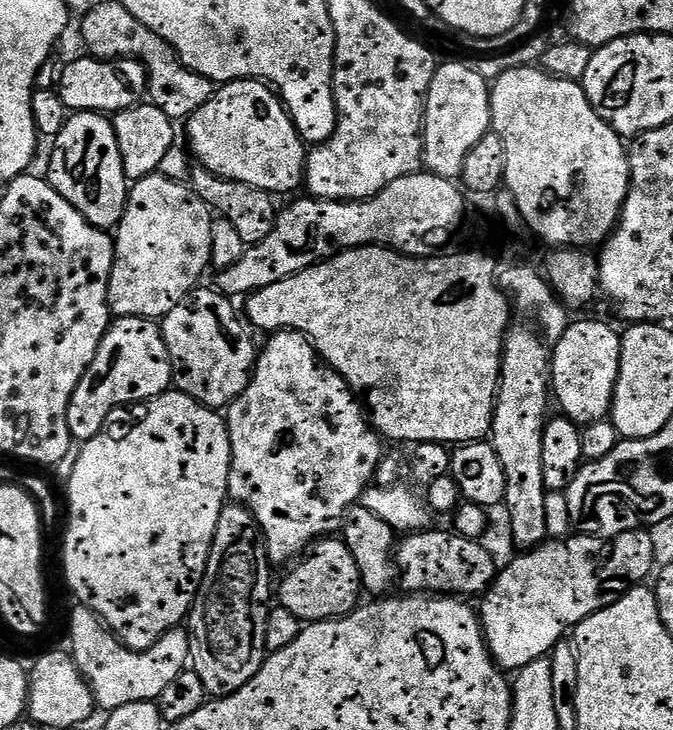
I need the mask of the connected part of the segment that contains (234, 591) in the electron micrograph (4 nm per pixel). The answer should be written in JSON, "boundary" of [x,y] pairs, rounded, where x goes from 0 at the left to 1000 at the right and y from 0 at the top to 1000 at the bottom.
{"boundary":[[[349,688],[334,689],[330,704],[324,710],[312,764],[297,799],[297,807],[276,845],[282,915],[284,919],[294,923],[294,929],[300,929],[300,940],[306,940],[311,955],[340,953],[360,945],[360,940],[366,940],[366,934],[379,929],[383,918],[392,910],[398,893],[395,852],[401,829],[407,822],[404,782],[407,782],[407,774],[398,764],[398,751],[392,747],[392,732],[386,727],[377,704],[371,704],[371,699],[366,699]]]}

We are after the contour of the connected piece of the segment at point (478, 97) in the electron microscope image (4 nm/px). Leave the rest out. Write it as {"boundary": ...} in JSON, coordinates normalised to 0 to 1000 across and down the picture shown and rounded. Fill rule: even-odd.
{"boundary":[[[672,82],[667,88],[655,86],[639,112],[636,133],[630,141],[630,223],[634,234],[651,238],[664,247],[678,247],[688,237],[692,211],[716,195],[719,185],[731,173],[731,127],[727,111],[719,111],[713,99],[706,99],[695,88],[682,88]]]}

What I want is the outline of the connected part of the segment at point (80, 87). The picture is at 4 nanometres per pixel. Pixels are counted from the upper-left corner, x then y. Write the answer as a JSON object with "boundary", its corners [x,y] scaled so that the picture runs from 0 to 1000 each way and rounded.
{"boundary":[[[123,79],[95,88],[86,114],[92,140],[108,155],[171,156],[210,141],[220,130],[220,97],[205,82],[144,82]]]}

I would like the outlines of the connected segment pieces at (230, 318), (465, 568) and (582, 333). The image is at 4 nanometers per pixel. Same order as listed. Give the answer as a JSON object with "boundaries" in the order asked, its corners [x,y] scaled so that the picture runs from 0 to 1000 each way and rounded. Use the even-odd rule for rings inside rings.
{"boundaries":[[[[303,393],[287,396],[264,419],[253,425],[253,430],[239,437],[238,444],[244,456],[247,479],[253,485],[260,536],[288,545],[296,553],[303,553],[312,560],[333,562],[357,544],[360,534],[366,534],[374,516],[374,507],[380,501],[383,477],[382,473],[374,473],[374,466],[368,462],[370,451],[364,440],[358,434],[358,440],[355,438],[346,419],[349,415],[316,393]]],[[[632,726],[602,733],[585,752],[591,800],[606,814],[652,814],[679,819],[712,818],[737,792],[740,771],[715,741],[684,734],[676,726]]],[[[856,438],[844,445],[841,458],[817,482],[817,537],[832,552],[831,563],[854,581],[872,584],[890,575],[905,574],[909,562],[909,547],[921,511],[921,467],[923,456],[914,455],[903,444],[892,438]]]]}

